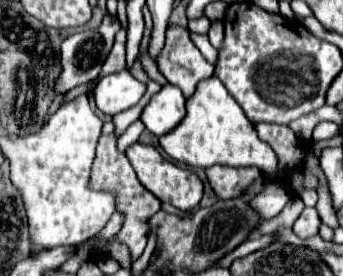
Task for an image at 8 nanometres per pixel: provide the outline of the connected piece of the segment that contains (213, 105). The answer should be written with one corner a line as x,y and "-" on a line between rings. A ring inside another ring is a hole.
215,76
203,80
197,86
195,94
187,100
187,114
185,114
185,118
181,120
181,124
175,130
171,130
169,134
161,136
159,144
161,144
161,148
173,160
183,162
183,164
193,166
193,168
211,168
215,164
235,166
235,168
239,168
239,166
257,166
265,174
265,178
269,178
269,180
273,180
277,176
277,168
279,168
279,158
277,158
275,150
257,136
255,124
243,114
243,110
237,104
237,100
227,92
227,88
223,86
223,82
219,78
215,78

